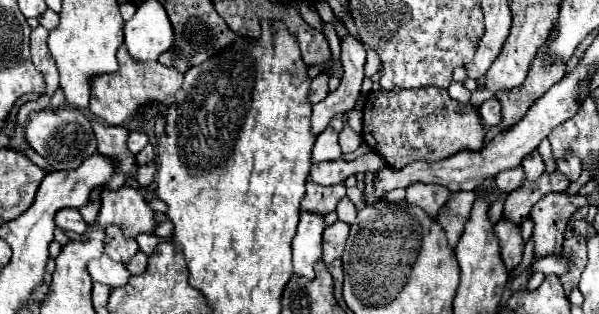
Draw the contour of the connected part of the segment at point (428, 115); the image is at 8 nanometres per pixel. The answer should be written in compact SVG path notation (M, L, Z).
M438 87L422 89L372 89L364 103L364 143L376 151L388 167L402 169L412 161L442 161L458 151L480 151L484 127L478 109L450 99L448 91Z

